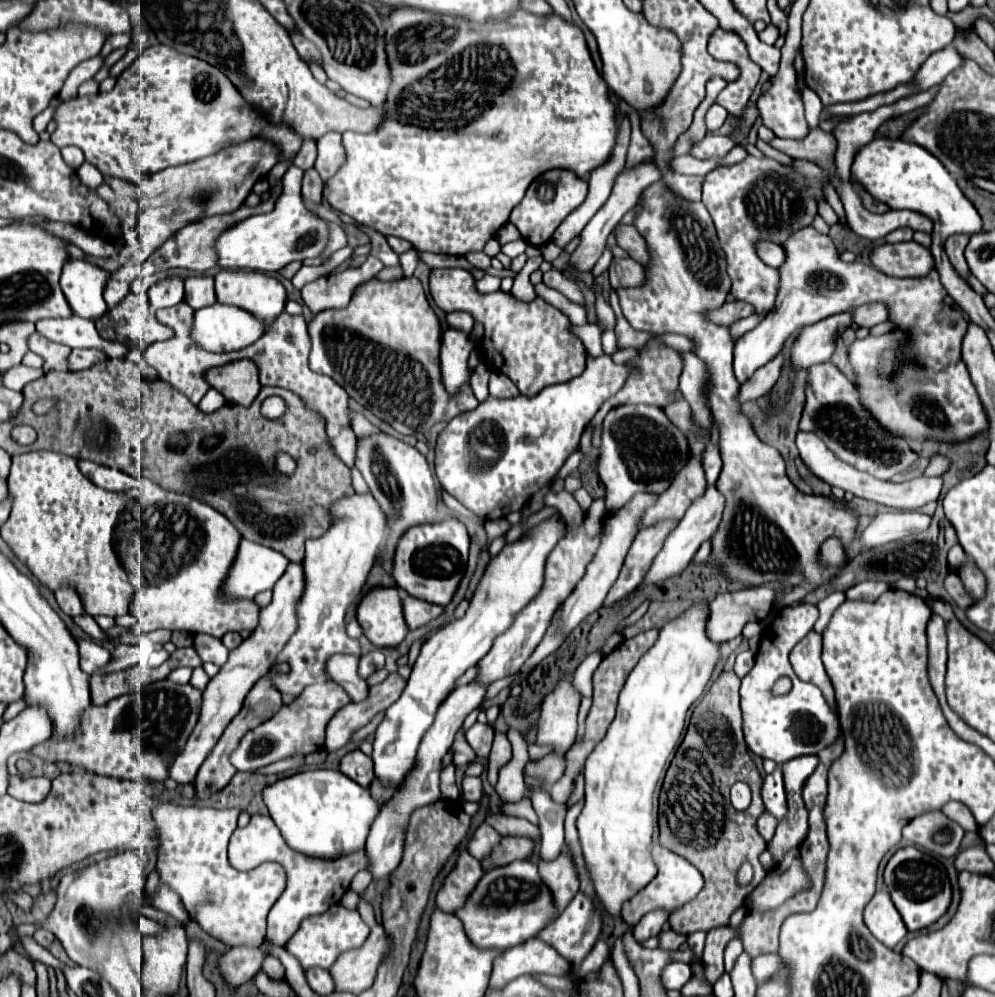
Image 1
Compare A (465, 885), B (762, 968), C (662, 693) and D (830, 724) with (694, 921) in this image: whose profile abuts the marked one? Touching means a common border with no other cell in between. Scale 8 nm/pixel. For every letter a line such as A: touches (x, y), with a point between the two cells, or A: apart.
A: apart
B: apart
C: touches (702, 694)
D: touches (741, 715)

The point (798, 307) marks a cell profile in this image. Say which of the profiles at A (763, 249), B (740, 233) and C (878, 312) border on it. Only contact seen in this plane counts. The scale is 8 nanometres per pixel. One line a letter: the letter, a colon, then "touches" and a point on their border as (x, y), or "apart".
A: touches (785, 257)
B: touches (777, 291)
C: touches (875, 301)

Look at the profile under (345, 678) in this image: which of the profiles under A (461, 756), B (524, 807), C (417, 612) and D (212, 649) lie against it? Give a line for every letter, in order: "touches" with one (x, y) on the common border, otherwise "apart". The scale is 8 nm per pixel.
A: apart
B: apart
C: apart
D: apart

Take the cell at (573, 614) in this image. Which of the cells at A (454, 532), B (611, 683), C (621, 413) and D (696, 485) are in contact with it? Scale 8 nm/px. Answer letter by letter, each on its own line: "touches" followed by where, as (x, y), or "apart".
A: apart
B: apart
C: touches (633, 498)
D: touches (644, 511)

